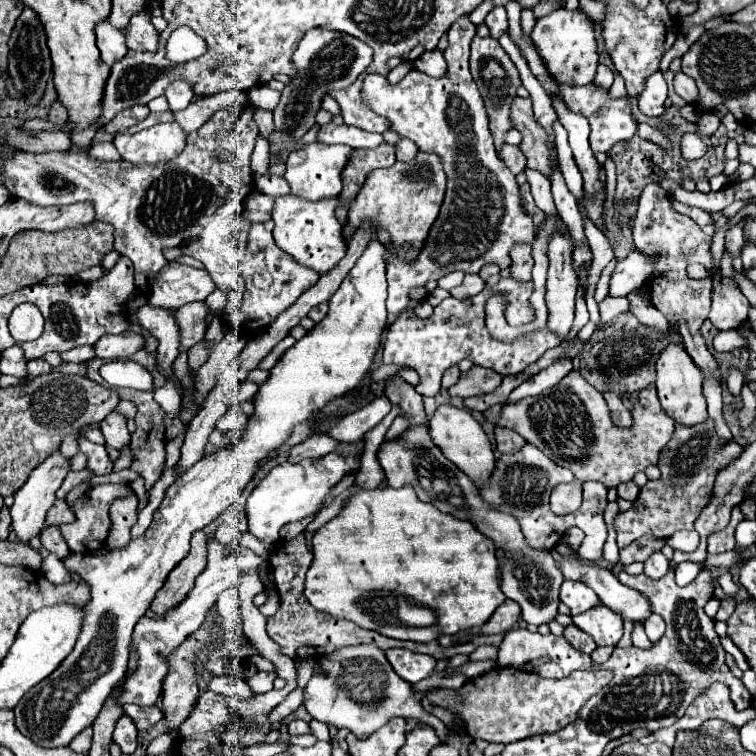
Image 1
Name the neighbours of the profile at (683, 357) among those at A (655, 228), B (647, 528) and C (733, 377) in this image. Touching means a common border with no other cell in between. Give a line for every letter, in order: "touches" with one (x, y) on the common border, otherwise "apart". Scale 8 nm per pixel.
A: touches (691, 358)
B: touches (691, 424)
C: apart

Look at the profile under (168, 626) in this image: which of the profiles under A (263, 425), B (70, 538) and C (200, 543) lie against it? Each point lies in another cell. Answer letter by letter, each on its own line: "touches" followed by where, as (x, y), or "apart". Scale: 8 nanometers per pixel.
A: touches (132, 632)
B: apart
C: touches (193, 583)

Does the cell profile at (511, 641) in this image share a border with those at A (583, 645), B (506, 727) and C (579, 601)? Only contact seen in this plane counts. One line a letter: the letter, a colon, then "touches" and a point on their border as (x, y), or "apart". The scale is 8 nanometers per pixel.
A: touches (574, 646)
B: touches (565, 676)
C: apart

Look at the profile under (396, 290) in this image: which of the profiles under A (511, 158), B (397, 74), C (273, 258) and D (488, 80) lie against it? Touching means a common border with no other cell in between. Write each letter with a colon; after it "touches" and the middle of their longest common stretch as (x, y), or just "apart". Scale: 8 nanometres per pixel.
A: touches (504, 164)
B: touches (399, 80)
C: apart
D: touches (481, 96)

